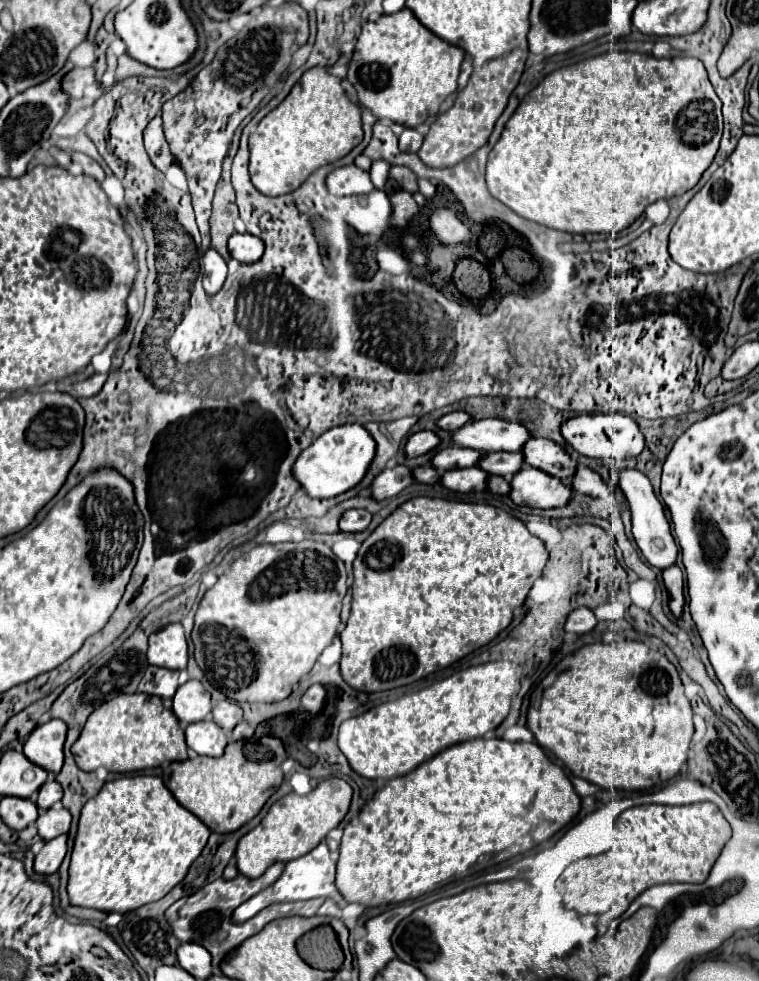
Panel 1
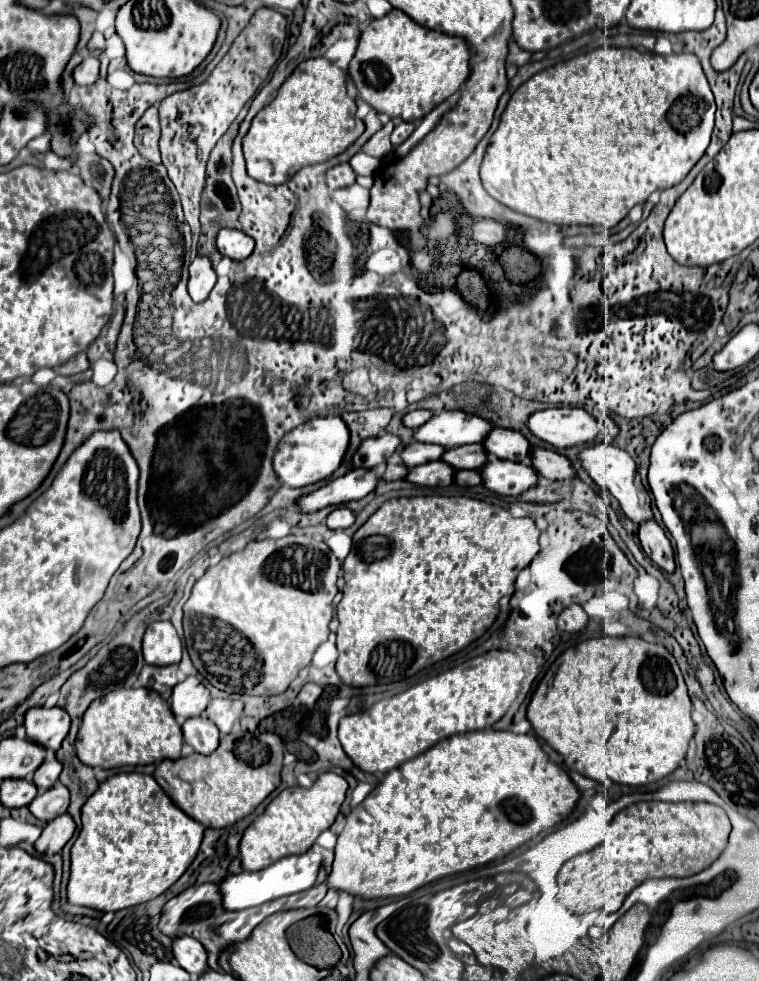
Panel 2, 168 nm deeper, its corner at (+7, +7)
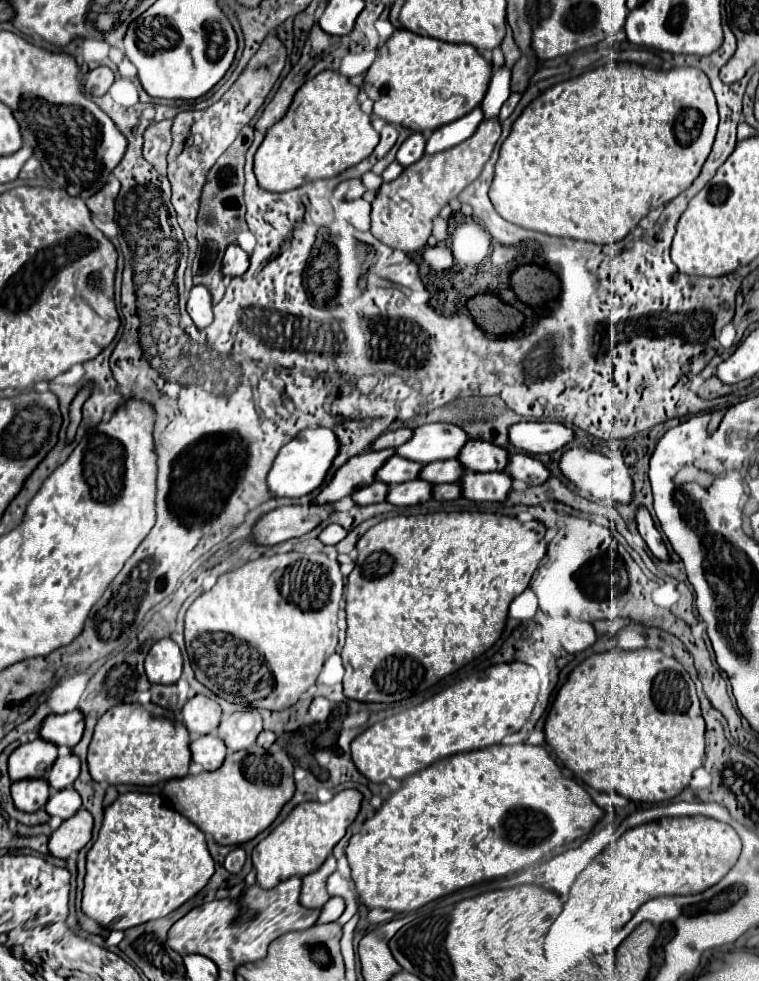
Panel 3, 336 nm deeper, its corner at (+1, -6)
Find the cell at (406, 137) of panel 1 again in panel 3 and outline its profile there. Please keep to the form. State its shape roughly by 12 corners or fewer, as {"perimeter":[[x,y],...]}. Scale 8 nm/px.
{"perimeter":[[411,133],[397,151],[407,167],[423,157],[425,137]]}

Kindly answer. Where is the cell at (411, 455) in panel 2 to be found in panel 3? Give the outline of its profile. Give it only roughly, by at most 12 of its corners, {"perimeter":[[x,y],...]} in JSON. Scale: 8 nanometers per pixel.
{"perimeter":[[389,457],[377,481],[397,485],[419,477],[421,465],[405,457]]}

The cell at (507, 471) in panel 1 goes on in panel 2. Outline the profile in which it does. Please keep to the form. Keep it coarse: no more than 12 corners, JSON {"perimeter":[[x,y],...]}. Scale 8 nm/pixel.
{"perimeter":[[483,444],[445,450],[455,470],[479,470],[489,462]]}

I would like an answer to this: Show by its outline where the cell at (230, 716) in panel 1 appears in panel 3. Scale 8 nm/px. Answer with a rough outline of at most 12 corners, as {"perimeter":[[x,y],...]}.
{"perimeter":[[257,709],[223,719],[219,737],[229,751],[241,751],[261,733]]}

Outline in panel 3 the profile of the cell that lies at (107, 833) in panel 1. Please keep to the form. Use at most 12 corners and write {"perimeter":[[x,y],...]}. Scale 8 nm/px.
{"perimeter":[[151,793],[105,809],[81,909],[127,931],[215,873],[205,835]]}

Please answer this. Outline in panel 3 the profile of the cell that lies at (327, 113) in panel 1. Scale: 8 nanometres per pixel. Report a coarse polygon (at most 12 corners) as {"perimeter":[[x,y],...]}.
{"perimeter":[[323,71],[267,131],[267,191],[335,177],[379,143],[355,87]]}

